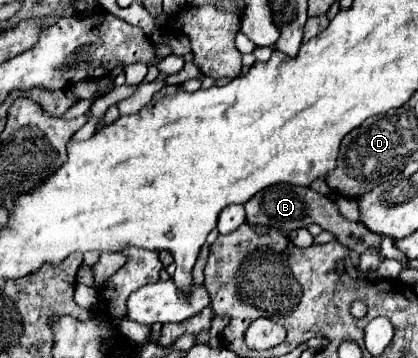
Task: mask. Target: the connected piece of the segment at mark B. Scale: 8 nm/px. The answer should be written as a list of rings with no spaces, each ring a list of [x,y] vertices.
[[[288,184],[268,186],[268,188],[260,190],[258,194],[254,194],[244,204],[244,208],[246,208],[246,218],[250,220],[250,224],[266,224],[266,226],[280,228],[284,232],[290,232],[290,230],[296,230],[296,228],[306,228],[308,224],[318,224],[318,226],[322,226],[322,230],[332,232],[340,244],[354,250],[356,254],[364,252],[364,248],[380,248],[380,236],[370,232],[362,222],[346,220],[340,214],[338,206],[330,198],[320,196],[310,188],[288,186]]]

